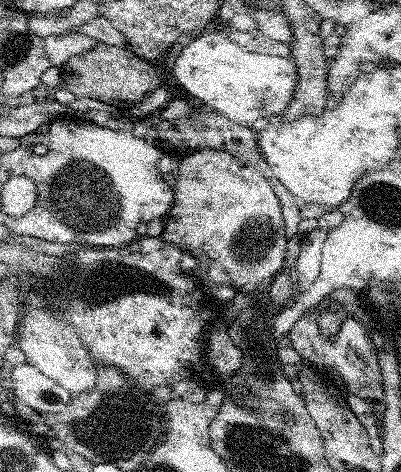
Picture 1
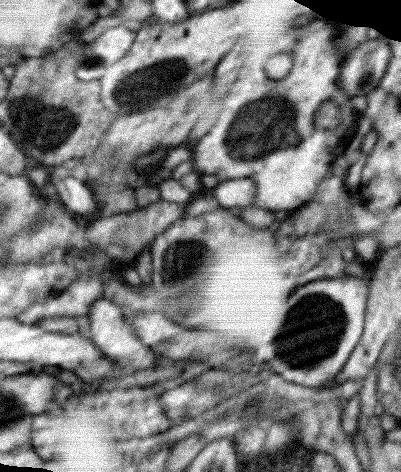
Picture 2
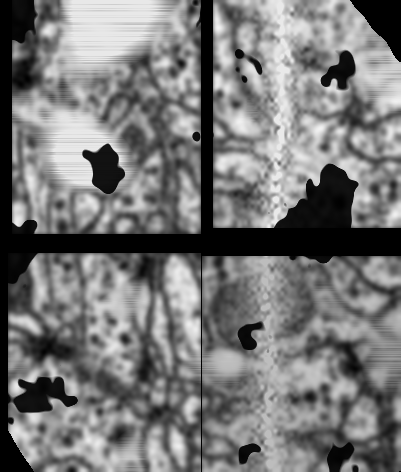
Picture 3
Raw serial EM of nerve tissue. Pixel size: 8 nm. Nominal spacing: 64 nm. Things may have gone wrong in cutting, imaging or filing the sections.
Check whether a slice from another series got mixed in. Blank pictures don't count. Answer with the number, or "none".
3

